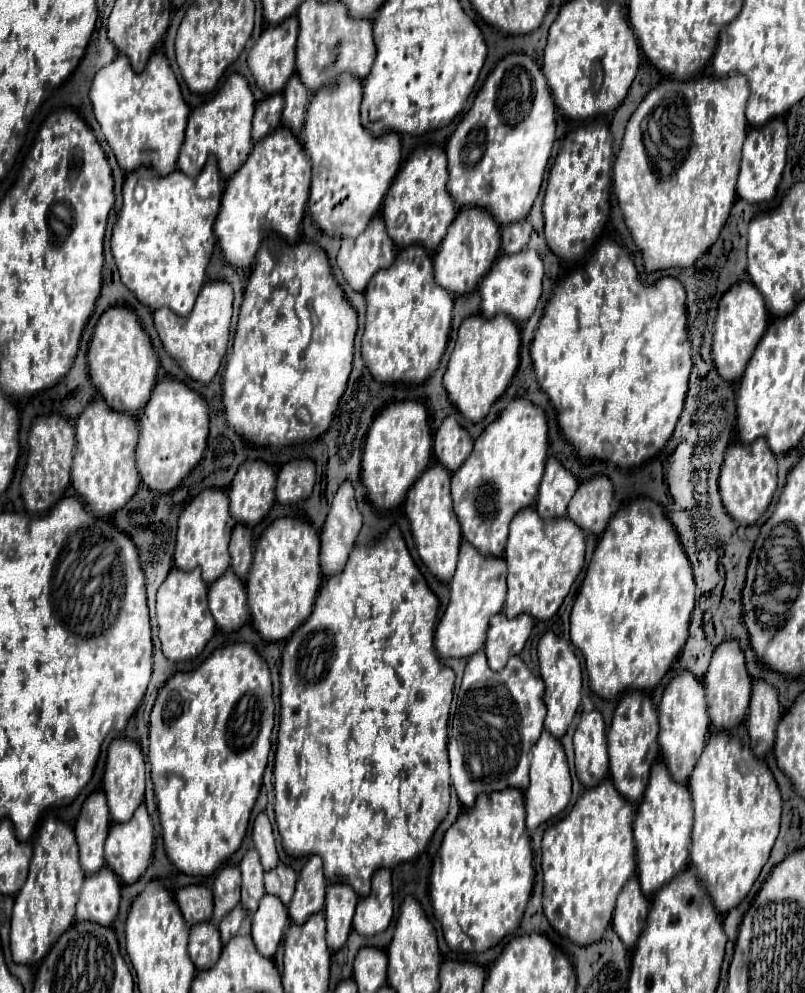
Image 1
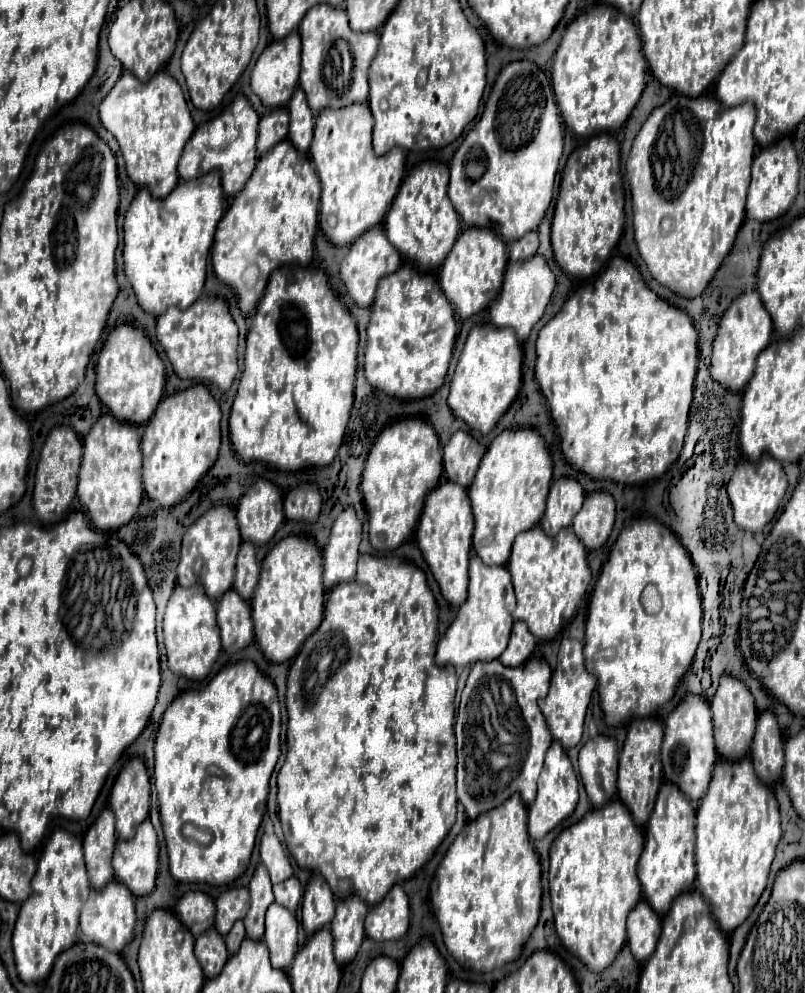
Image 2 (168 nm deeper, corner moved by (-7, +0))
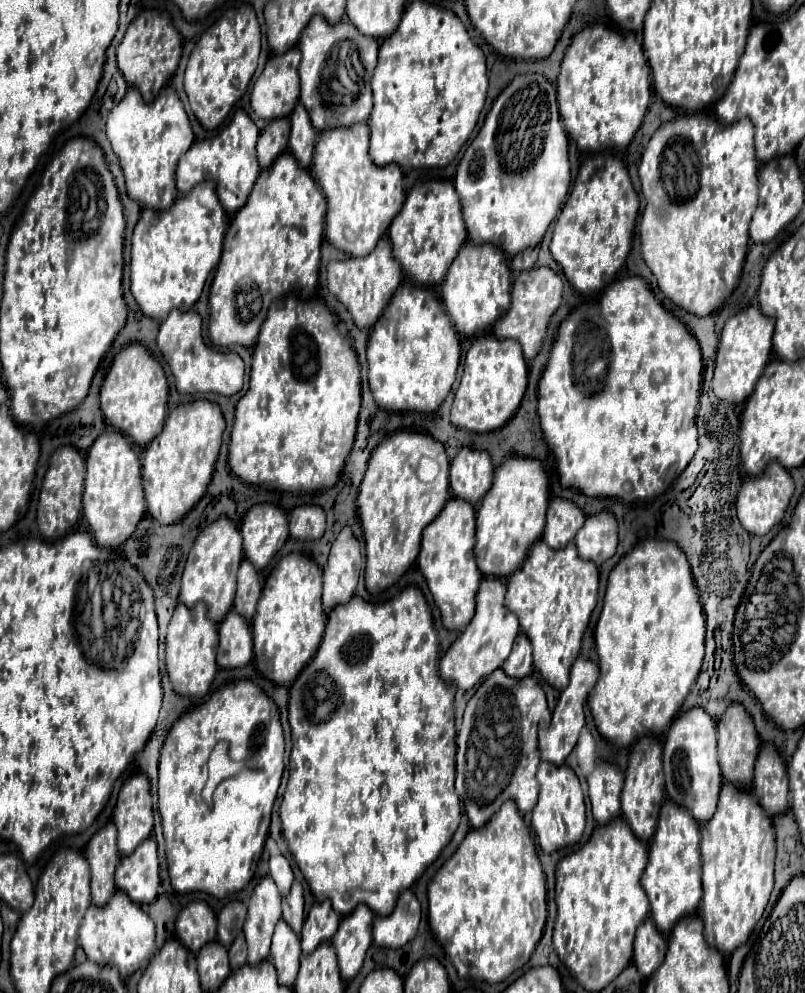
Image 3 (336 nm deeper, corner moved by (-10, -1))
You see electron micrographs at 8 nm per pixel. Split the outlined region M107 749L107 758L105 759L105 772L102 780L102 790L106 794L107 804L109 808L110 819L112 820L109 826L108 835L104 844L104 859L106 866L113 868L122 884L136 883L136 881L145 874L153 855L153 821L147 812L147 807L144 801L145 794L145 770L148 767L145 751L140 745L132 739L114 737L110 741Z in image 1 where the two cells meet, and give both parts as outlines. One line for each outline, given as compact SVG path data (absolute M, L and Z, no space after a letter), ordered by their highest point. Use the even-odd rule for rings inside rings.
M114 737L110 742L107 744L102 790L106 794L110 819L112 822L124 823L131 819L134 811L144 801L147 758L144 749L132 739Z
M141 802L129 821L111 822L104 844L106 866L113 868L122 884L136 883L145 874L153 855L153 821L147 812L145 803Z

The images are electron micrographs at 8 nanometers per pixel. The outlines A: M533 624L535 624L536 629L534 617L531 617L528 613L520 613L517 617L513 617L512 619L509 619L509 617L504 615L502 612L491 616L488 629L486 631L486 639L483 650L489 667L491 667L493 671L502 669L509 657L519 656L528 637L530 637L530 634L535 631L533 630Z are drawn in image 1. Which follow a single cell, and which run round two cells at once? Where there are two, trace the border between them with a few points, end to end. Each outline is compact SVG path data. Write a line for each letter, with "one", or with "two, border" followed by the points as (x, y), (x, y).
A: one

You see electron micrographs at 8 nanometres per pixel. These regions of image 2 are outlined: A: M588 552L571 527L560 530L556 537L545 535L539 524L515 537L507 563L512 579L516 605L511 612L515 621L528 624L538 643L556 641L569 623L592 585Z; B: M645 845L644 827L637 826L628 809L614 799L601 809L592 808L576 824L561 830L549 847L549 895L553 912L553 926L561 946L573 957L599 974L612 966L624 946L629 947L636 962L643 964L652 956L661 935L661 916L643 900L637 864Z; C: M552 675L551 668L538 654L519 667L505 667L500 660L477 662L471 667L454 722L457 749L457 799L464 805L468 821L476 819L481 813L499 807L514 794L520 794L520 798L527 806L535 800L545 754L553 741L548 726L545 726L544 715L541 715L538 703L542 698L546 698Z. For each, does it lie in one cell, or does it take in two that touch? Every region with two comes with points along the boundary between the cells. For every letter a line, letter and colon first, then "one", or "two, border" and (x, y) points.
A: one
B: two, border (642, 900), (626, 917), (627, 945)
C: one

